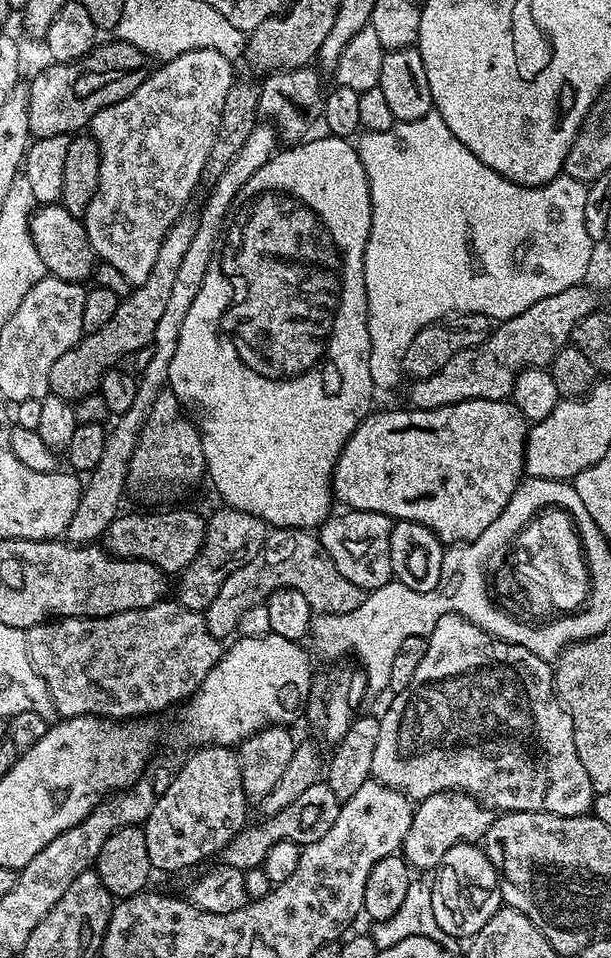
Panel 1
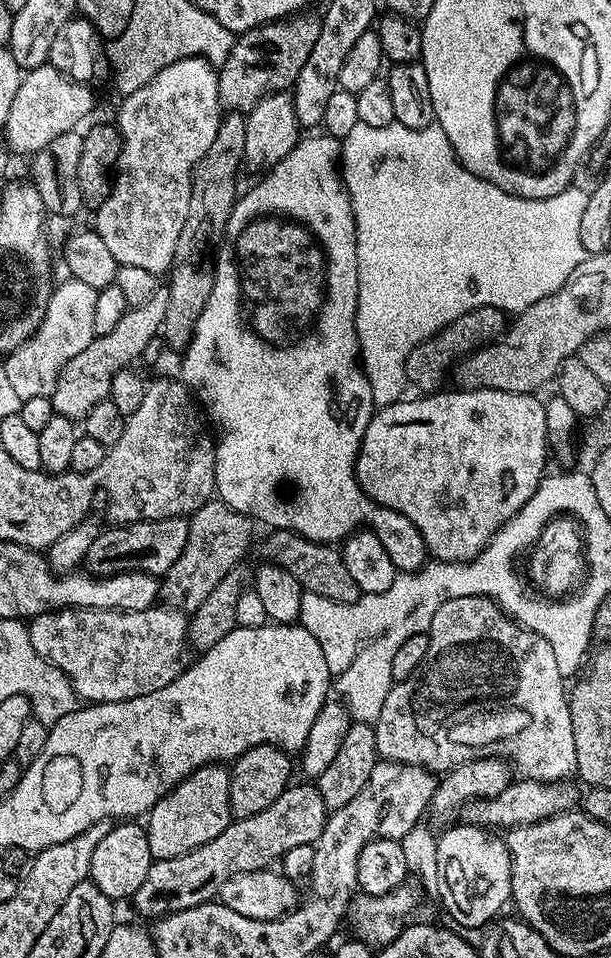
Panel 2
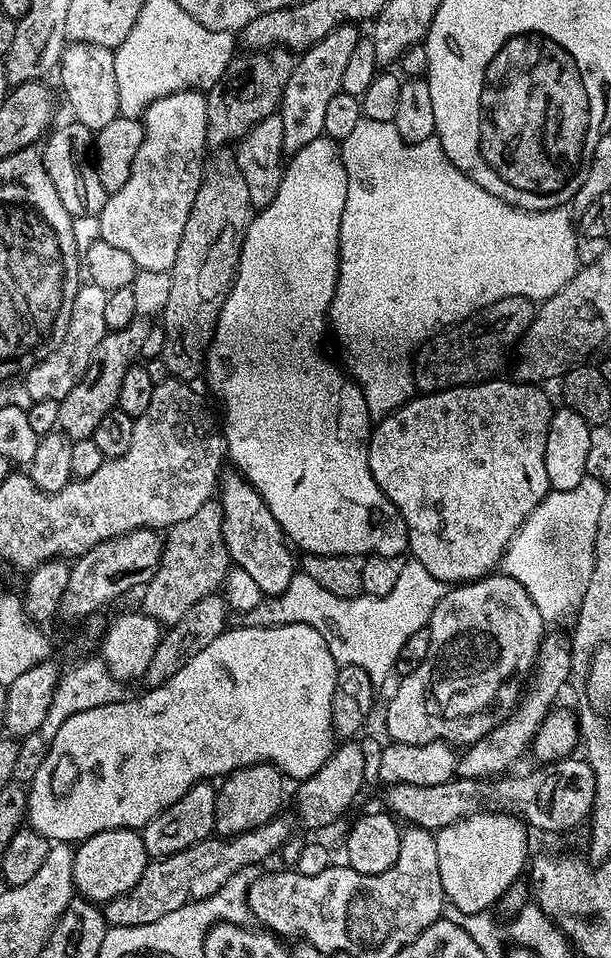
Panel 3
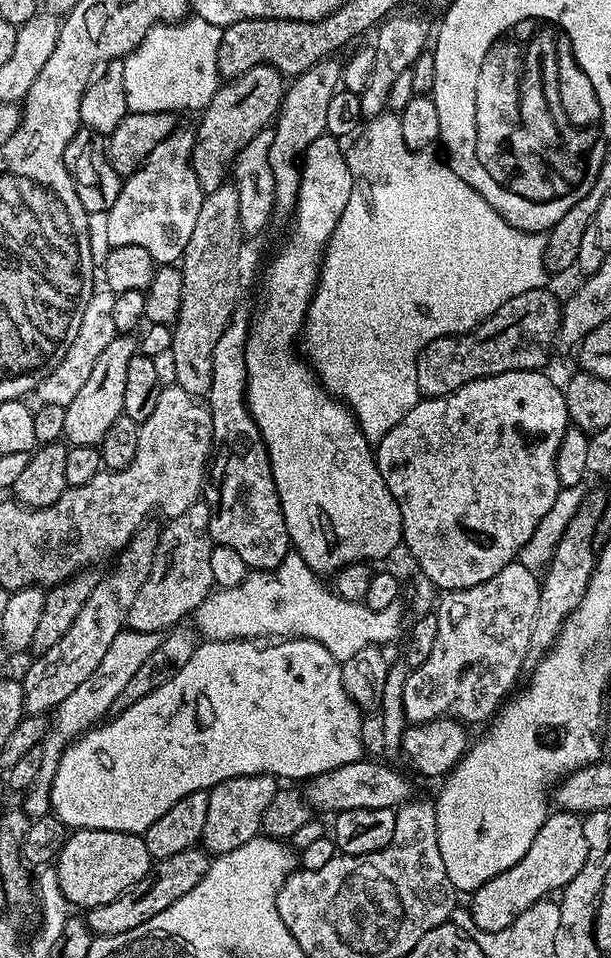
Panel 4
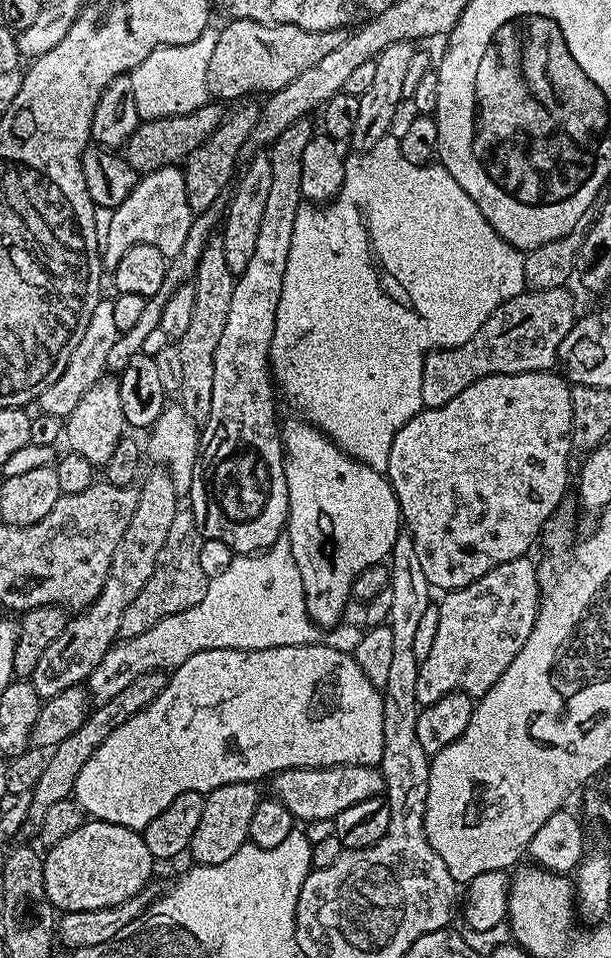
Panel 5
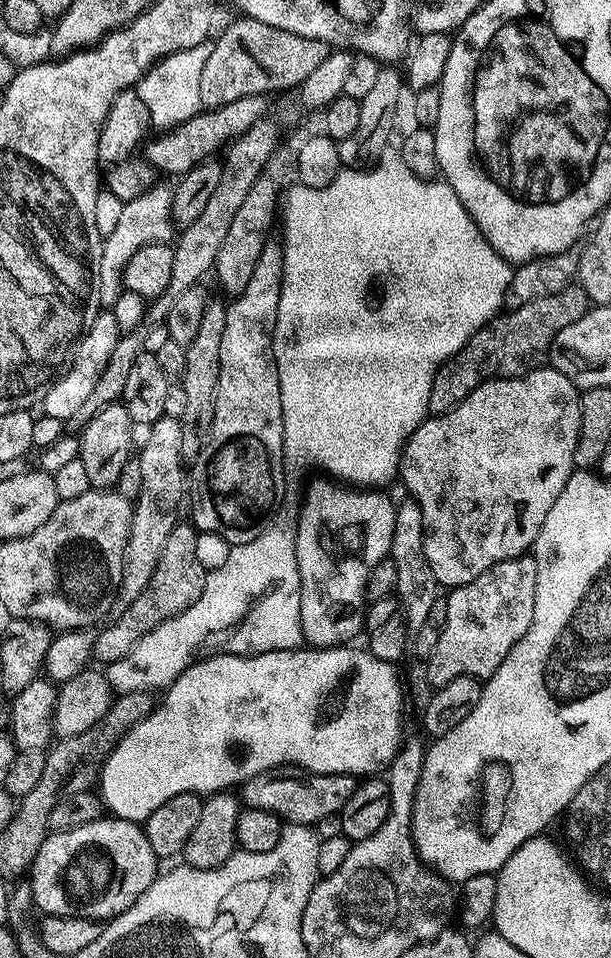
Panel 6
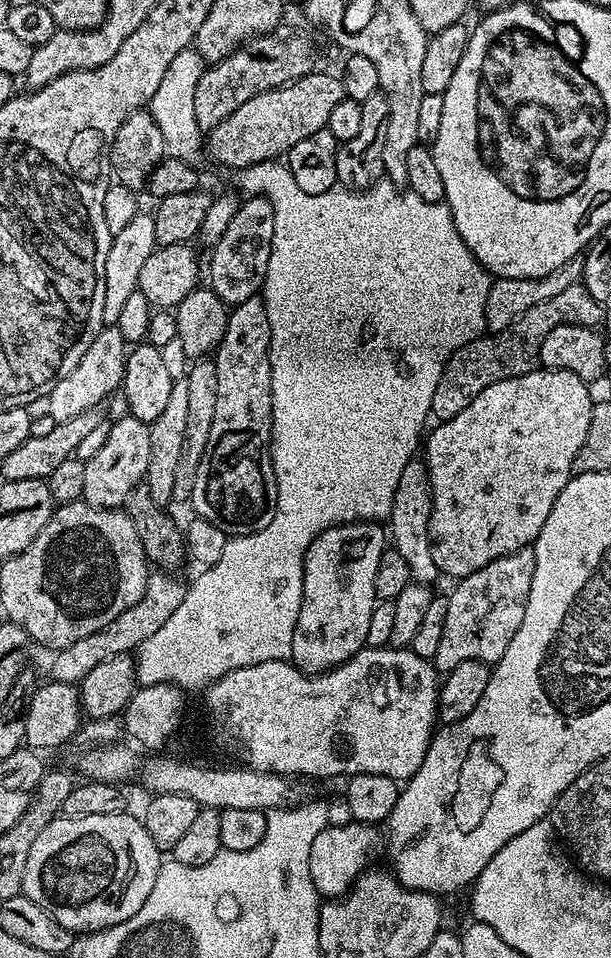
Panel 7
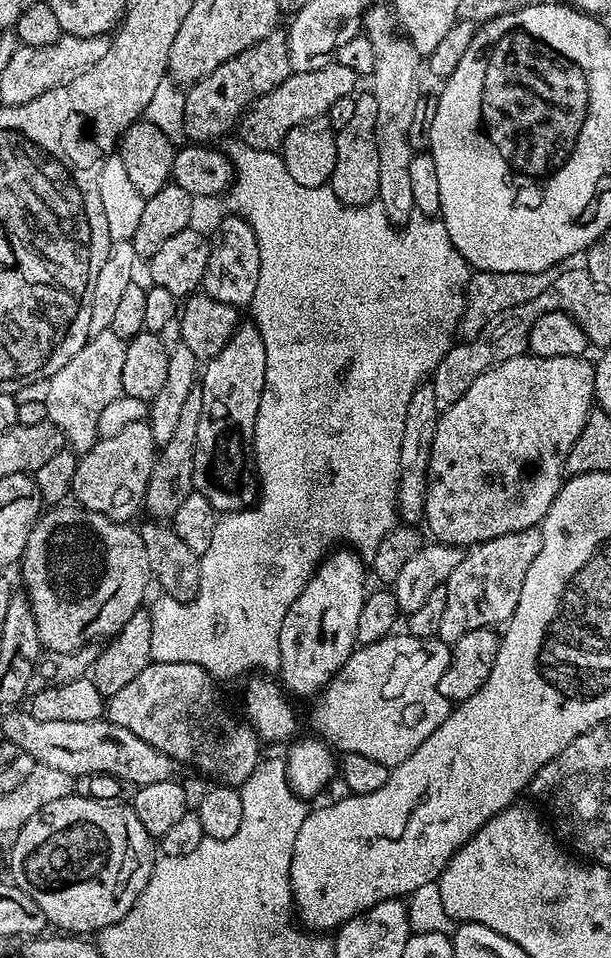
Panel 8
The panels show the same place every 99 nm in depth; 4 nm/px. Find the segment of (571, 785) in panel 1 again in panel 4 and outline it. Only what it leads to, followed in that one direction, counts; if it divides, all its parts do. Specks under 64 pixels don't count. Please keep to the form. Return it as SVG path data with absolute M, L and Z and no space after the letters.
M513 562L502 566L494 578L478 586L457 592L445 591L441 596L444 597L441 598L440 605L434 608L434 615L438 618L438 638L434 638L434 650L430 650L430 658L426 658L422 666L409 671L404 687L404 717L412 726L447 717L449 714L455 714L468 724L476 724L479 720L487 721L497 711L505 699L504 694L519 678L524 659L530 656L530 634L534 618L538 614L540 580L533 569Z

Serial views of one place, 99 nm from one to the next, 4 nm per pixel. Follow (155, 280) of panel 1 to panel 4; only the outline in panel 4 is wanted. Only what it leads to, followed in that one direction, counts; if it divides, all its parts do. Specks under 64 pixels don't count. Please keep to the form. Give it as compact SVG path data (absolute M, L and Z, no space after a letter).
M118 334L102 350L98 363L90 373L90 379L82 386L81 392L74 397L74 402L66 408L66 430L64 440L69 445L99 446L102 438L106 438L106 430L114 426L114 418L124 411L124 395L126 394L126 366L130 366L130 358L138 354L138 340L132 334Z

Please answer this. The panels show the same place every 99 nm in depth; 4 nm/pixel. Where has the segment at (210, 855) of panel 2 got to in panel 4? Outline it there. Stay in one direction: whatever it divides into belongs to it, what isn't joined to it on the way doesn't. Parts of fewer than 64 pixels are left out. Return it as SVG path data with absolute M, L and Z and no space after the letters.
M200 846L187 848L182 850L182 854L173 854L171 858L155 861L146 875L133 888L114 898L114 902L106 902L102 906L87 909L88 929L96 936L109 936L126 934L126 930L134 930L134 926L142 926L142 922L150 922L154 914L162 914L166 906L174 906L174 902L178 902L182 894L192 889L208 873L209 863L209 853Z

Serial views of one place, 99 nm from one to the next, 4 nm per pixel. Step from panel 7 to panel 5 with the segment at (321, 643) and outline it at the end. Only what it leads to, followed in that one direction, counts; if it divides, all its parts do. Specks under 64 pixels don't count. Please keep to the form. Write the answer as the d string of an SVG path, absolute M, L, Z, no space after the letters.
M295 419L282 424L284 473L288 487L286 539L292 547L294 562L298 562L308 617L327 630L337 627L345 619L344 607L350 604L354 578L358 578L366 566L374 566L391 557L396 536L402 530L400 503L384 472L375 472L361 460L348 456L307 420Z

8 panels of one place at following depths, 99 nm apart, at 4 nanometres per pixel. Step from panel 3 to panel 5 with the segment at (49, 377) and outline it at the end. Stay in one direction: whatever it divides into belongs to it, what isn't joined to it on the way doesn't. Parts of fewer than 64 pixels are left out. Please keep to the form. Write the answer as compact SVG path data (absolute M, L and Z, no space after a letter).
M102 298L98 306L94 306L94 314L90 314L90 326L86 326L86 334L82 334L82 342L74 346L74 354L70 354L70 362L66 362L66 370L62 370L62 375L55 382L50 382L46 390L42 390L39 398L42 412L67 418L74 410L74 406L82 402L86 390L90 390L90 386L94 386L94 382L101 380L108 372L106 357L110 355L114 342L118 342L120 334L114 319L114 299Z

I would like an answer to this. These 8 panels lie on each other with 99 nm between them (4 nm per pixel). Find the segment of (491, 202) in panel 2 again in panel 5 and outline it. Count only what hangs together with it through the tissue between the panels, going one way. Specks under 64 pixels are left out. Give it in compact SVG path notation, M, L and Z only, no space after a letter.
M385 134L368 152L356 152L352 154L352 157L347 157L347 159L344 160L344 181L340 187L340 193L338 193L327 206L321 207L324 208L321 212L316 208L319 207L302 206L298 210L298 216L294 218L294 238L290 238L290 254L286 258L286 274L282 282L282 298L278 302L278 310L276 311L276 329L274 330L272 350L270 353L272 375L275 383L282 389L282 392L282 387L284 387L285 394L292 399L293 406L300 411L297 413L299 413L303 419L320 429L328 439L334 441L334 443L336 443L336 445L348 456L353 456L354 459L361 460L363 464L370 466L375 472L384 472L388 467L390 446L394 442L398 430L402 430L402 426L406 426L406 422L410 422L410 418L417 416L424 408L424 403L422 402L422 366L424 365L424 359L436 348L456 348L460 344L466 344L467 340L472 338L475 332L482 326L482 322L486 322L486 318L496 307L502 302L506 302L510 296L516 296L521 293L522 289L525 287L525 253L521 251L521 249L514 248L512 245L507 244L503 238L492 229L490 222L486 222L486 218L480 213L476 203L466 194L466 190L462 190L462 186L458 186L458 182L454 182L454 178L444 167L433 166L432 164L411 164L410 162L406 162L406 158L402 158L399 139L392 134Z

